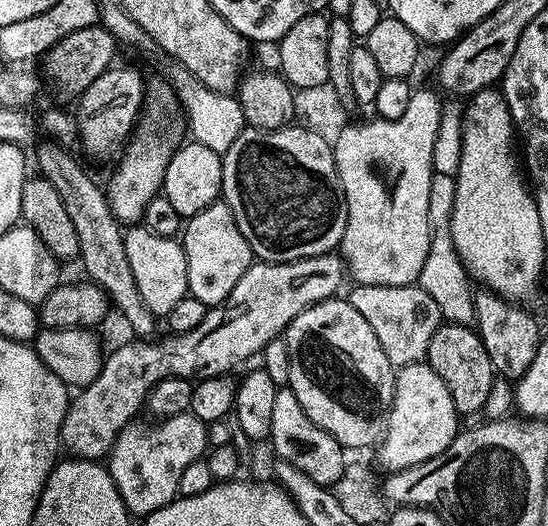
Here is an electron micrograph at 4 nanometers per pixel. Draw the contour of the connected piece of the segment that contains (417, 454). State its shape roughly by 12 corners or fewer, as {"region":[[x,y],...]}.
{"region":[[426,361],[398,368],[384,472],[435,459],[461,430]]}

